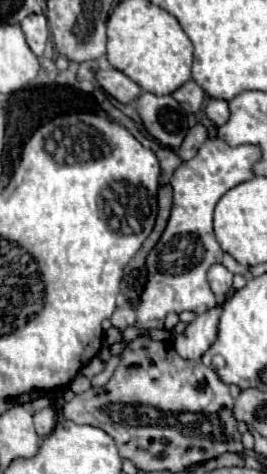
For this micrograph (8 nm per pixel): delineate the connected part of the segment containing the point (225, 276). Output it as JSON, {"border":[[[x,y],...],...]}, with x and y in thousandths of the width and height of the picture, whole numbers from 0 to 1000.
{"border":[[[798,559],[775,576],[775,593],[783,593],[783,605],[790,614],[828,627],[873,597],[873,576],[850,572],[835,559]]]}

